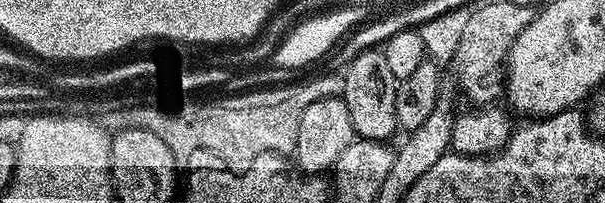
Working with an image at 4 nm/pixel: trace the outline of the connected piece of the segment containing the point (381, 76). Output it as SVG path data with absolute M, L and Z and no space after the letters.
M382 50L362 51L354 61L347 64L341 98L349 109L349 117L358 138L387 141L394 131L400 130L397 121L397 80L389 65L385 65Z

